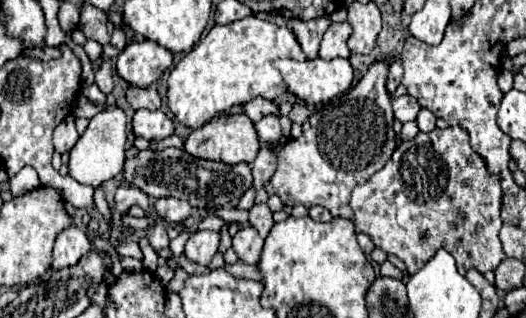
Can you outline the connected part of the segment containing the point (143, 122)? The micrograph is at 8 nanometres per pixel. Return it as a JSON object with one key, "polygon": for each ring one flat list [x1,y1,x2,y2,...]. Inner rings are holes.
{"polygon":[[140,108,132,116,132,130,136,136,144,140,154,140,154,138,166,138,174,134,174,124,166,118,162,110]]}

